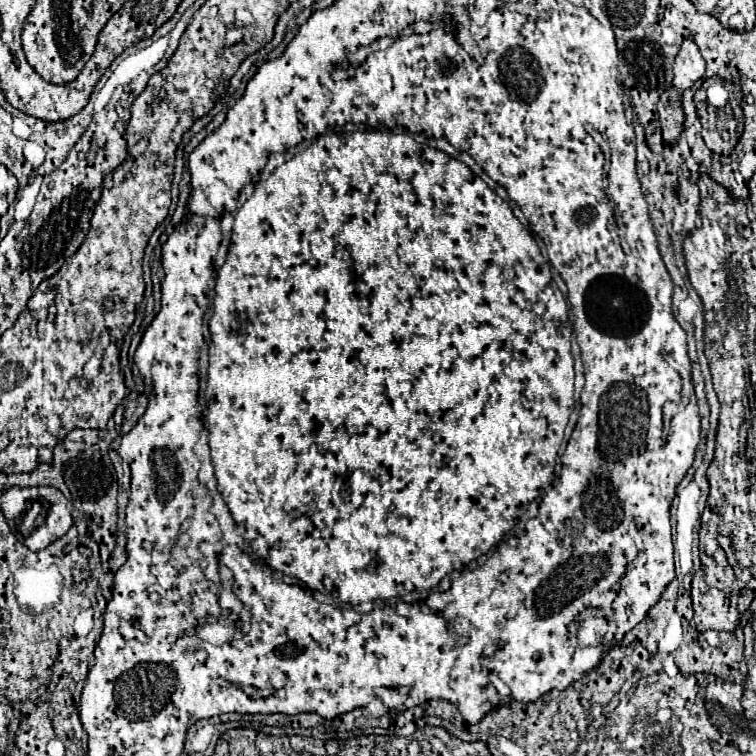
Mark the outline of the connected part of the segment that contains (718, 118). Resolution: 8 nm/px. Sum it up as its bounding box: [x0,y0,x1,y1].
[695,78,743,156]

